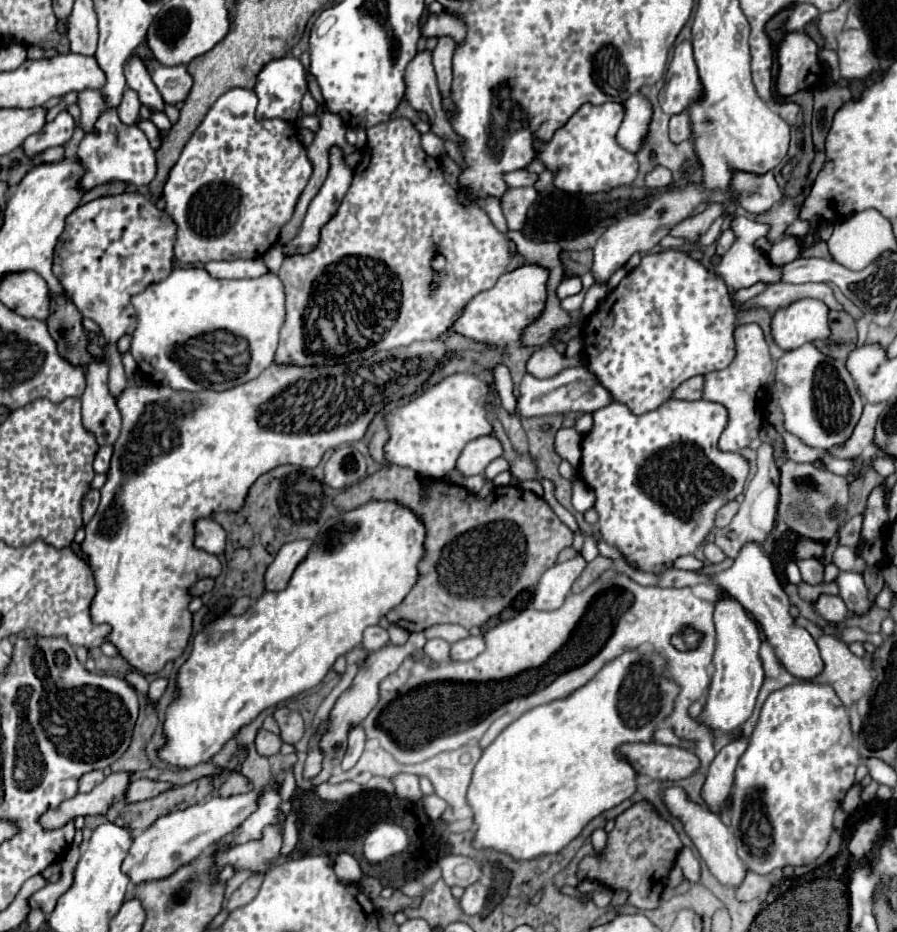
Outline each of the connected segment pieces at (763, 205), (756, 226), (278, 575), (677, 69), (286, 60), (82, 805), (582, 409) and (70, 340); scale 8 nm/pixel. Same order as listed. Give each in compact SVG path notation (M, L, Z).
M733 171L731 193L735 195L735 203L739 203L749 213L765 213L773 203L783 201L783 193L775 181L773 171L763 175Z
M733 217L731 221L731 229L735 233L735 241L731 245L731 249L721 257L719 265L713 267L713 275L717 275L729 289L729 293L735 293L739 289L745 289L745 287L751 287L755 283L765 283L765 285L771 285L771 283L779 283L781 281L781 269L771 265L771 261L767 259L767 255L763 255L757 247L755 247L755 241L759 237L767 237L769 233L769 225L767 223L759 223L759 221L753 221L749 217Z
M301 539L301 541L291 541L281 547L277 553L275 561L269 565L265 573L265 589L267 591L281 591L287 587L293 571L297 565L307 557L313 541L311 539Z
M681 41L675 47L675 55L667 71L667 83L659 95L661 109L667 115L679 115L683 111L689 111L691 105L699 103L701 99L703 85L699 79L697 63L693 59L691 41Z
M281 57L271 63L267 63L261 73L257 75L255 91L259 97L259 107L257 107L257 119L285 119L285 121L295 121L301 111L301 99L307 91L307 79L305 79L305 67L297 57Z
M111 773L103 783L99 783L91 793L77 793L73 799L61 803L57 811L47 811L41 817L43 827L63 827L69 819L79 815L97 815L107 813L109 805L121 803L129 785L129 773Z
M569 367L561 373L537 379L531 373L525 373L519 385L519 397L517 397L517 409L515 413L519 417L541 417L541 415L555 415L555 413L593 413L613 401L609 389L605 389L599 379L589 371L589 367Z
M55 297L51 309L47 327L57 341L61 357L69 359L73 365L85 367L85 363L89 363L89 355L85 355L85 343L89 343L89 337L81 325L81 313L65 297Z

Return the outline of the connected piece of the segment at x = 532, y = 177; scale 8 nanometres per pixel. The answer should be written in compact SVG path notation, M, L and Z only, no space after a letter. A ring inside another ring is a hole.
M513 171L509 175L505 175L505 181L509 183L509 187L533 187L537 183L539 175L531 173L531 171Z

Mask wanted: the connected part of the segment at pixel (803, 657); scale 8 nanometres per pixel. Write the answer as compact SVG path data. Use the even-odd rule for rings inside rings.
M595 527L595 537L597 537L597 543L599 543L599 553L601 553L601 555L609 555L609 557L615 561L617 571L627 573L631 579L637 579L637 583L641 583L641 585L655 585L655 587L687 587L687 585L697 585L697 583L713 583L713 585L723 587L723 589L725 589L729 595L733 595L733 597L755 617L755 621L763 627L763 633L765 633L765 637L767 637L767 643L771 645L771 649L775 651L777 659L783 663L783 667L785 667L791 675L795 675L795 677L799 677L799 679L813 679L813 677L821 671L821 655L819 655L819 651L817 651L815 639L813 639L803 627L797 627L795 621L793 621L793 617L789 615L789 607L791 607L791 605L789 605L789 599L787 599L787 595L785 595L785 591L783 591L779 579L775 577L771 559L763 553L761 545L757 545L757 543L753 543L753 541L745 543L745 545L739 549L739 553L737 553L733 565L731 565L727 571L717 573L717 575L713 575L713 577L711 577L711 575L705 577L705 575L695 575L695 573L691 573L691 571L679 571L679 569L675 569L675 567L667 569L665 573L643 573L643 571L633 571L633 569L625 563L625 559L621 557L621 553L619 553L615 547L607 545L607 543L601 539L597 527Z

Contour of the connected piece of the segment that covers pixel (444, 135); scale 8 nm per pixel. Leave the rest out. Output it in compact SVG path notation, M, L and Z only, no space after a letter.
M421 51L415 59L407 65L405 71L405 101L417 109L427 113L433 133L441 139L457 141L457 135L449 131L449 123L445 123L443 107L441 107L441 93L437 87L437 77L431 65L431 51Z

